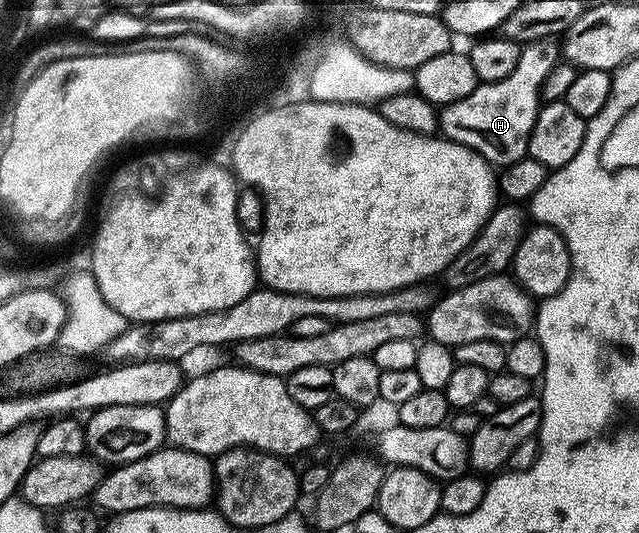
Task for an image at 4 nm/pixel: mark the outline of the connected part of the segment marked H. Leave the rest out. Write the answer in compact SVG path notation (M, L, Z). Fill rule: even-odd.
M525 44L516 69L512 69L504 81L479 83L468 97L447 103L437 112L437 126L441 134L472 149L498 169L511 167L516 161L527 158L532 125L540 106L540 86L555 66L556 60L550 56L546 45Z

